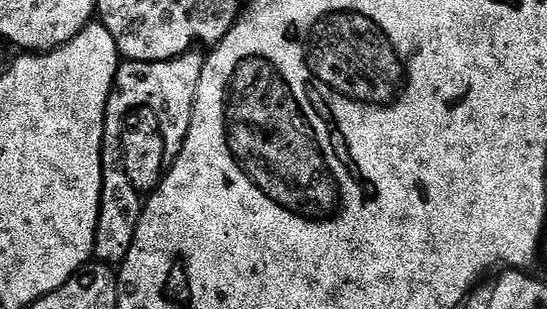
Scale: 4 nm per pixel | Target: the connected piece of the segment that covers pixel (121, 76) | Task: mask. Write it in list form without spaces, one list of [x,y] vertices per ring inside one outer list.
[[[189,51],[169,61],[124,61],[120,70],[116,72],[103,121],[103,195],[100,196],[99,221],[95,231],[95,251],[93,253],[97,262],[114,267],[124,261],[126,255],[129,254],[130,243],[134,239],[134,231],[137,230],[143,209],[141,194],[130,183],[122,163],[121,137],[124,134],[125,119],[135,111],[150,111],[160,124],[166,155],[169,159],[176,158],[182,151],[184,141],[188,138],[188,132],[190,131],[190,119],[192,118],[194,99],[198,91],[198,79],[202,79],[204,59],[205,54],[203,52]]]

